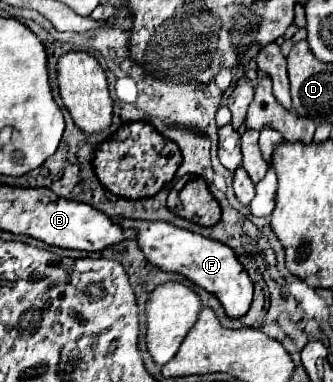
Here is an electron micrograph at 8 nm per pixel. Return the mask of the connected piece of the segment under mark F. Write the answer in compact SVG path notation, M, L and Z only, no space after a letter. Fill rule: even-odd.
M121 220L121 224L129 226L137 232L137 244L153 266L157 266L165 272L179 272L193 284L215 294L221 300L225 312L233 318L237 318L249 310L251 298L253 298L253 282L249 280L247 272L237 262L237 258L229 246L225 246L223 242L213 242L211 238L205 238L201 234L193 234L189 230L177 228L163 220L157 220L157 222Z

